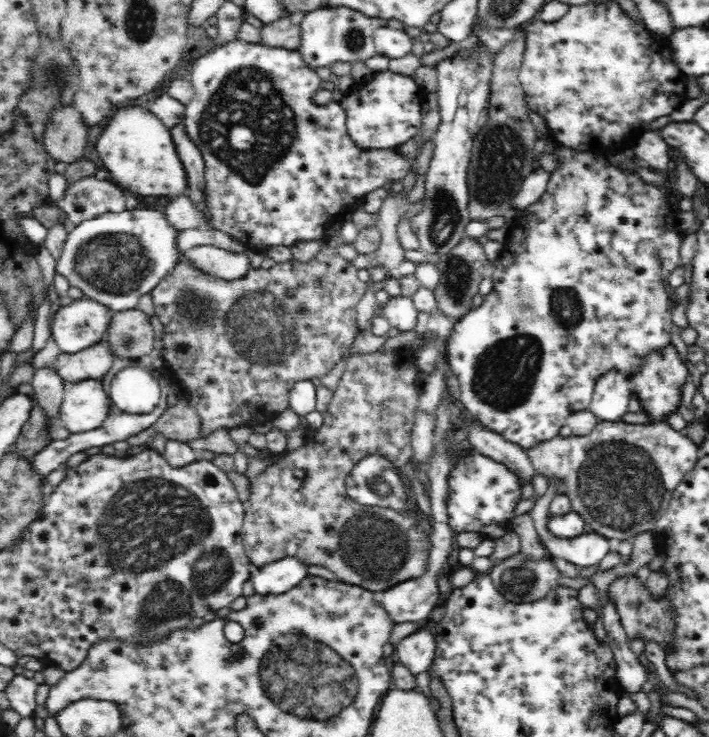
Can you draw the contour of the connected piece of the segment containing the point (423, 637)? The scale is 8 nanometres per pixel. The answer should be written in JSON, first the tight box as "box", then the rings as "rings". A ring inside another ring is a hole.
{"box":[395,628,436,675],"rings":[[[418,628],[400,640],[395,648],[398,652],[396,659],[412,674],[417,675],[420,672],[426,672],[436,654],[435,633],[429,628]]]}

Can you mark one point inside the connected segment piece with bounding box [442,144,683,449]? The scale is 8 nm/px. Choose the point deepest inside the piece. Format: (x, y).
(581, 290)

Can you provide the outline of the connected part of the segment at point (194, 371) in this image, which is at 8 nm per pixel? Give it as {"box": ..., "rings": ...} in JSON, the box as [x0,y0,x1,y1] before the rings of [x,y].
{"box":[151,246,371,437],"rings":[[[324,246],[314,258],[307,262],[292,258],[290,261],[276,263],[270,270],[250,267],[243,277],[232,280],[210,277],[210,274],[197,272],[196,267],[192,267],[188,261],[188,258],[182,256],[181,261],[174,266],[173,273],[166,275],[162,282],[159,282],[158,286],[151,290],[151,297],[155,306],[155,315],[164,325],[165,335],[162,342],[164,342],[165,354],[163,359],[170,364],[171,378],[179,383],[179,394],[184,396],[190,406],[193,406],[195,411],[199,413],[201,436],[205,437],[209,434],[216,437],[226,428],[255,426],[270,422],[273,415],[289,408],[289,392],[292,390],[293,384],[300,382],[300,380],[320,379],[330,373],[349,352],[356,335],[361,331],[356,322],[357,306],[362,296],[371,287],[367,285],[366,280],[358,278],[356,274],[358,269],[352,265],[351,261],[342,258],[335,248]]]}

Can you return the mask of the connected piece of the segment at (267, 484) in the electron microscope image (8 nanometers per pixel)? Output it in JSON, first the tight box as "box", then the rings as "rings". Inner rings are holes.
{"box":[241,348,431,593],"rings":[[[380,348],[375,352],[355,352],[348,356],[345,361],[345,367],[338,388],[333,392],[333,397],[327,406],[327,410],[321,414],[323,423],[316,429],[314,436],[306,440],[308,444],[292,451],[283,452],[276,461],[266,466],[265,470],[257,475],[251,484],[250,505],[245,508],[241,535],[247,558],[254,566],[261,567],[271,562],[276,562],[281,558],[296,557],[310,565],[325,566],[328,570],[332,570],[332,572],[336,574],[337,580],[348,585],[355,585],[370,590],[372,593],[388,590],[396,586],[396,584],[402,584],[402,582],[406,582],[406,580],[416,580],[416,578],[422,578],[422,576],[426,574],[429,561],[429,550],[431,549],[431,537],[430,533],[425,532],[423,520],[419,518],[422,512],[419,510],[416,500],[414,500],[415,492],[412,483],[407,476],[407,472],[403,469],[411,460],[411,430],[415,423],[415,414],[419,410],[418,400],[422,384],[423,379],[421,378],[421,372],[414,363],[412,355],[403,355],[401,350]],[[372,455],[378,455],[388,459],[388,461],[394,465],[394,469],[398,470],[398,474],[401,475],[402,486],[405,486],[406,493],[408,493],[408,506],[406,506],[406,510],[394,510],[388,507],[368,508],[366,505],[356,504],[354,500],[351,500],[348,496],[345,483],[348,473],[359,460]]]}

